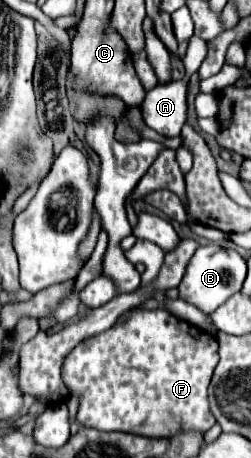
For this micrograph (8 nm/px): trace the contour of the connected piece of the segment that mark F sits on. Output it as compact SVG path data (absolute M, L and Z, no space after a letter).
M130 309L124 323L114 323L104 333L84 339L66 355L62 381L68 393L78 397L76 421L84 427L170 439L188 431L206 433L216 423L206 393L216 363L218 341L214 335L174 317L166 309Z

